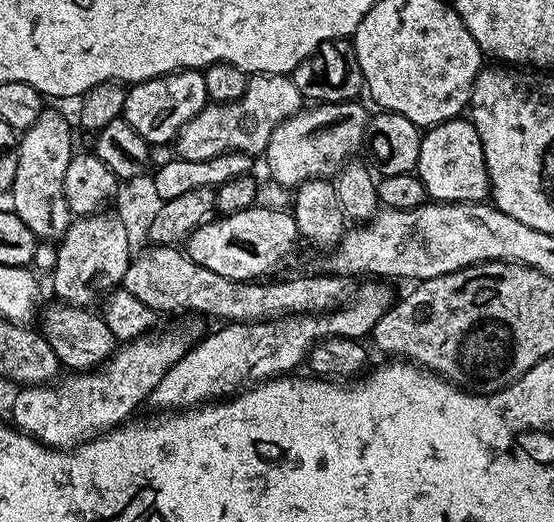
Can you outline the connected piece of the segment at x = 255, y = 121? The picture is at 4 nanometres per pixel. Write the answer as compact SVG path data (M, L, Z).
M254 73L247 80L247 91L231 103L206 103L203 111L195 115L177 133L175 151L183 159L215 159L224 153L264 154L271 139L271 131L291 115L301 112L303 98L295 87L292 76L284 73Z

